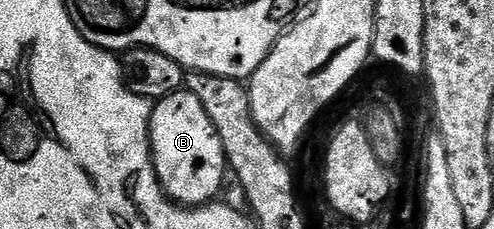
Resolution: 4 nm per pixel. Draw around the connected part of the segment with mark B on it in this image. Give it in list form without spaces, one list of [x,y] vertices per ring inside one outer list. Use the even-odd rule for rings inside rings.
[[[185,88],[157,99],[150,111],[150,154],[166,197],[179,206],[205,206],[223,193],[228,178],[220,136],[204,112],[204,104]]]

